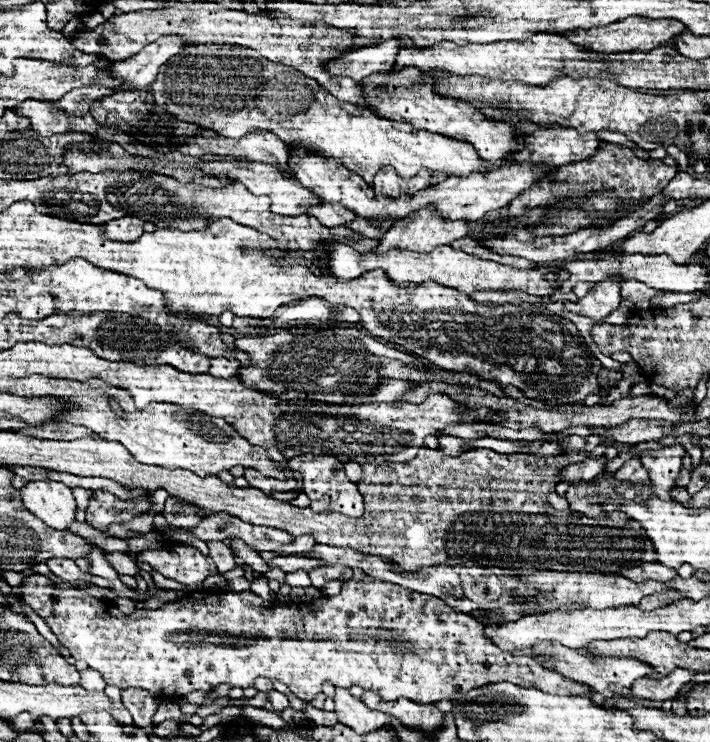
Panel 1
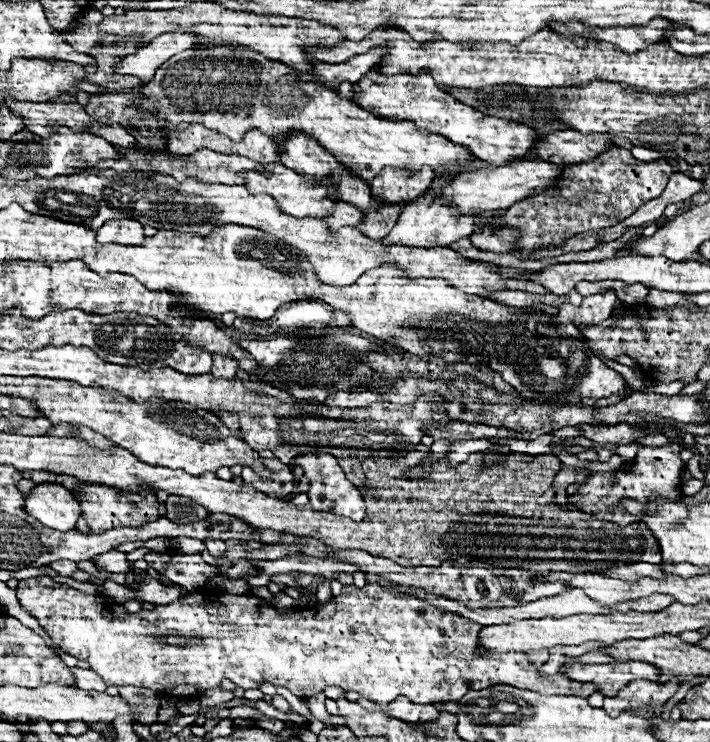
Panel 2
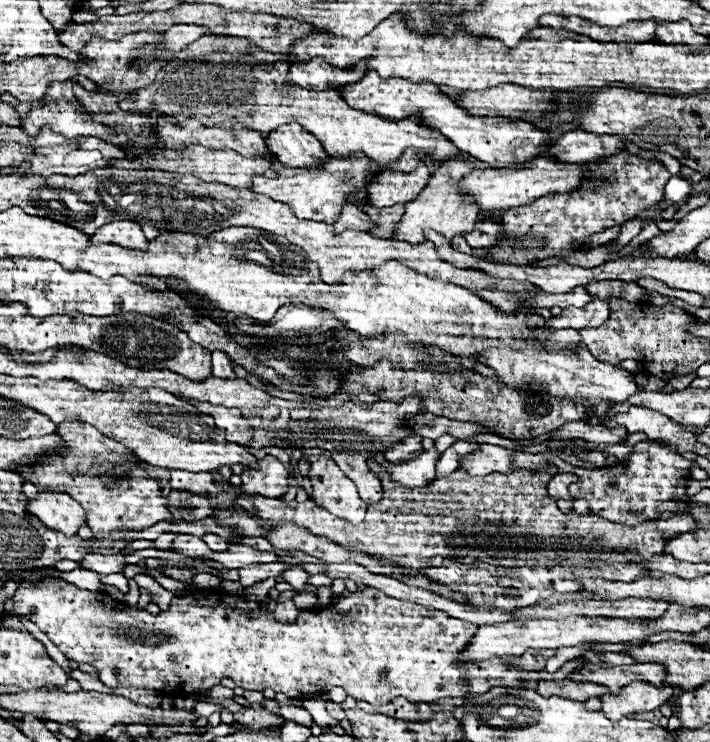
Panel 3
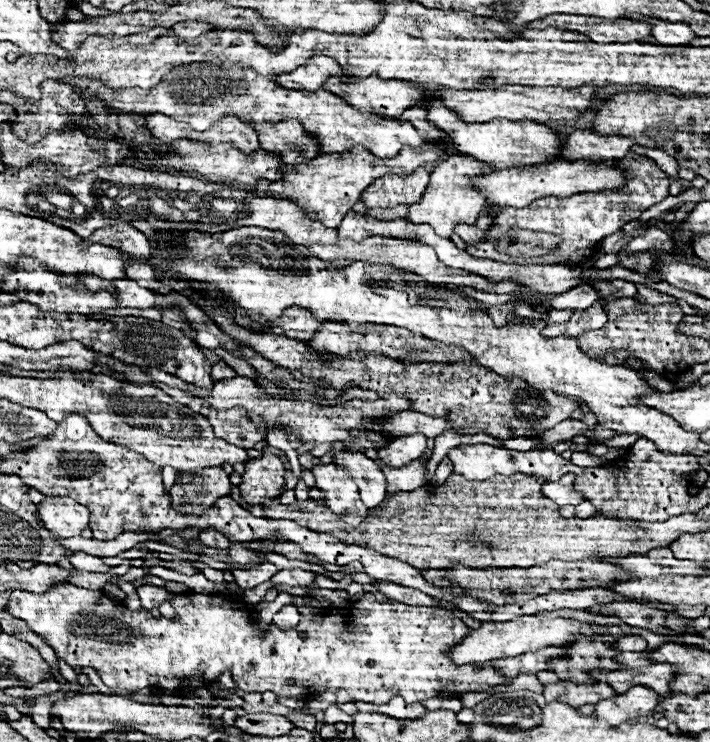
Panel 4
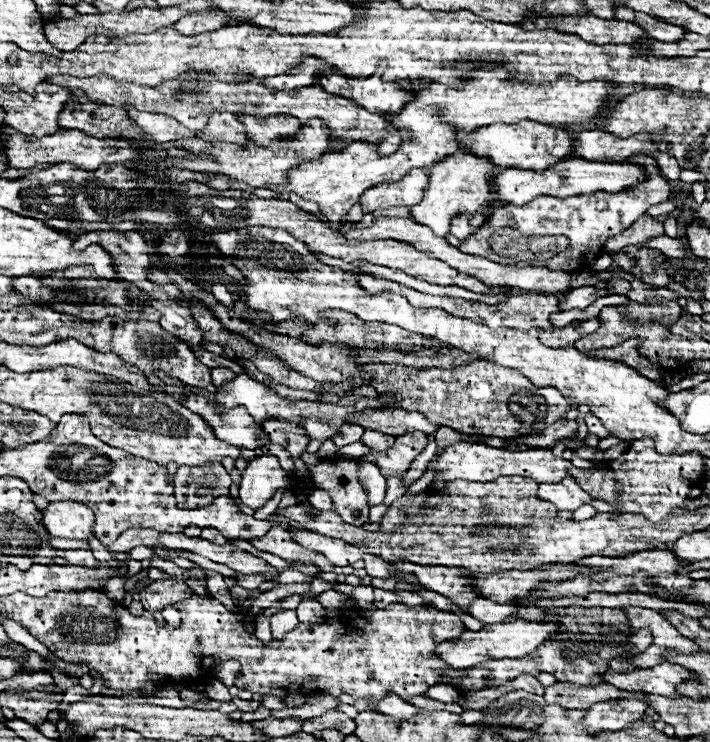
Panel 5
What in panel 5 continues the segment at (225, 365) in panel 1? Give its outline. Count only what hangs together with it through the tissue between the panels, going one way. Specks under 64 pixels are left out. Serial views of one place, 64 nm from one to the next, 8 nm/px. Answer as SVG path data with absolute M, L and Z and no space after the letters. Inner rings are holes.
M214 368L212 370L212 382L216 387L222 386L224 382L228 382L232 378L234 378L234 374L230 370L226 370L226 368Z

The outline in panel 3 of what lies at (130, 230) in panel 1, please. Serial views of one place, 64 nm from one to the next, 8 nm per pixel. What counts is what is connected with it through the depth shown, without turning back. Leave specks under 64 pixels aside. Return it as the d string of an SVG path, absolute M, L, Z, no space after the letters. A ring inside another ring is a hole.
M120 220L120 222L110 222L102 228L96 230L92 236L94 244L118 244L122 248L130 250L148 250L148 240L140 226L130 220Z

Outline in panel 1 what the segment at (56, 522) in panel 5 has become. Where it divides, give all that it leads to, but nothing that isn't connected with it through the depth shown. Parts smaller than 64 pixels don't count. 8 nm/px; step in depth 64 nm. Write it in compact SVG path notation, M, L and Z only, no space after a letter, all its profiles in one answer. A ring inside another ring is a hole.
M38 480L28 482L22 490L24 506L54 530L66 530L74 522L76 500L72 490L62 482Z

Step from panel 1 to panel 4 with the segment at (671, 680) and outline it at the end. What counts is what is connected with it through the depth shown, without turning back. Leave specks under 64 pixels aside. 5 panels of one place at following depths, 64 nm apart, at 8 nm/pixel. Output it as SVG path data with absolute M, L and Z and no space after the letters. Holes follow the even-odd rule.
M630 688L626 694L600 700L594 708L594 716L604 720L608 726L620 726L628 720L648 716L658 706L656 692L648 692L648 688Z

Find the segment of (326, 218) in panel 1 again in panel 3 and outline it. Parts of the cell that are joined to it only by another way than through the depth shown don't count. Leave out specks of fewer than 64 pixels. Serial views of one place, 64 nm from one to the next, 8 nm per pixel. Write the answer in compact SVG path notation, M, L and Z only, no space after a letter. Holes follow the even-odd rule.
M348 204L344 206L342 214L340 214L340 220L334 224L334 230L336 234L344 232L344 230L358 230L358 232L368 232L374 228L374 222L370 220L368 214L360 212L356 208L356 204Z

